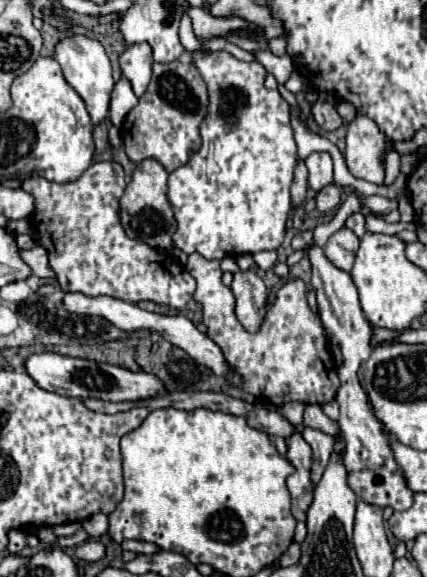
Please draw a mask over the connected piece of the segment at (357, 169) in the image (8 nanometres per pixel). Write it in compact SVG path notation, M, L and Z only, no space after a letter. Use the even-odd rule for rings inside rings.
M356 114L346 132L346 164L348 170L362 180L382 184L384 160L382 154L392 150L392 140L376 126L376 122L364 114Z

